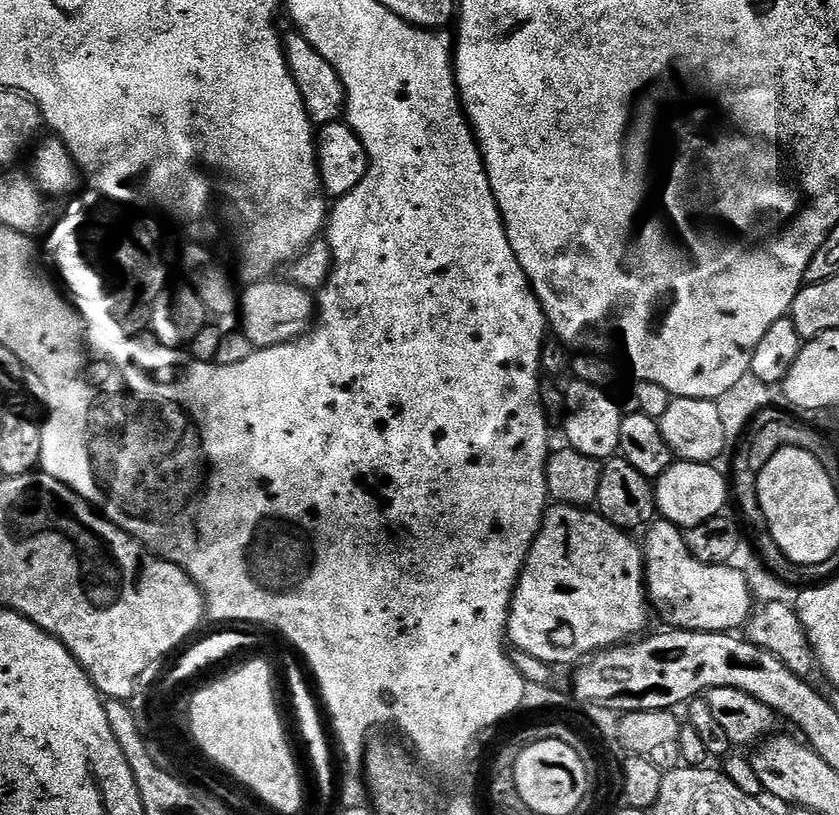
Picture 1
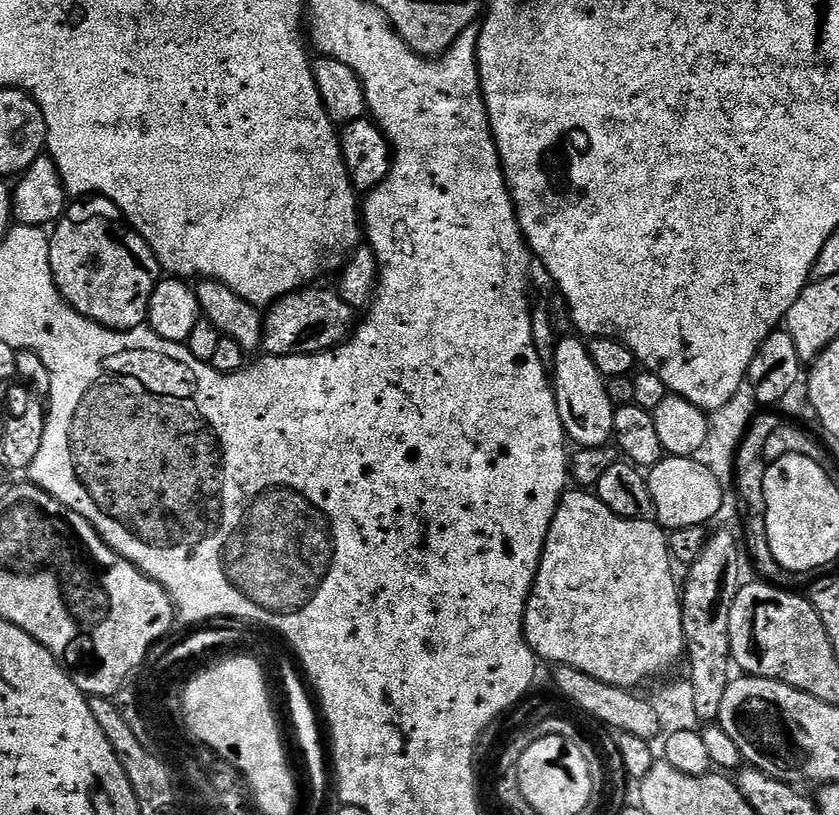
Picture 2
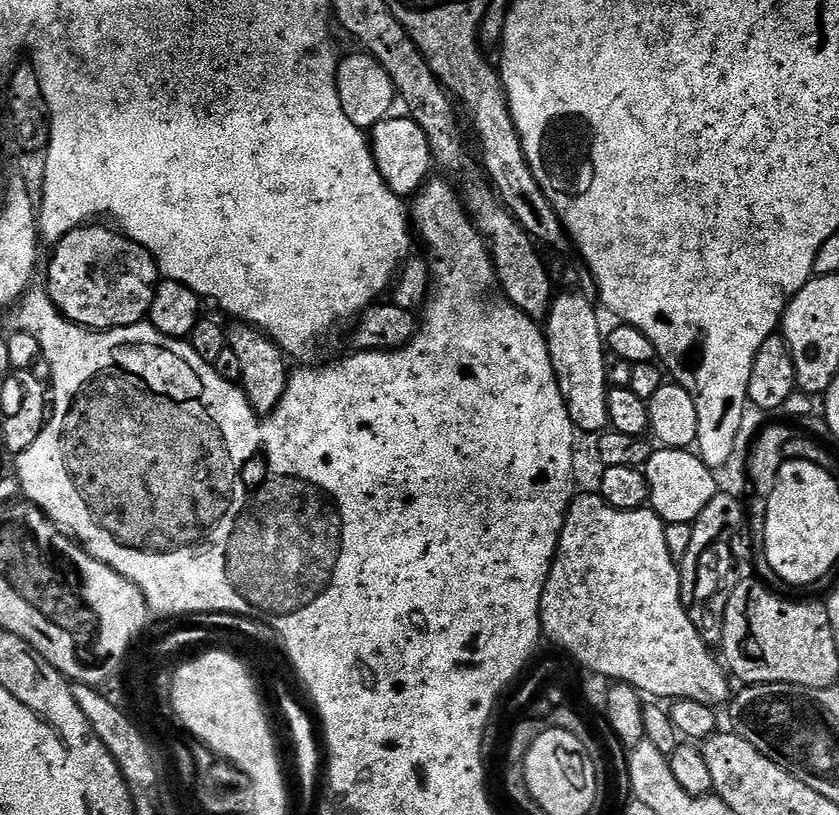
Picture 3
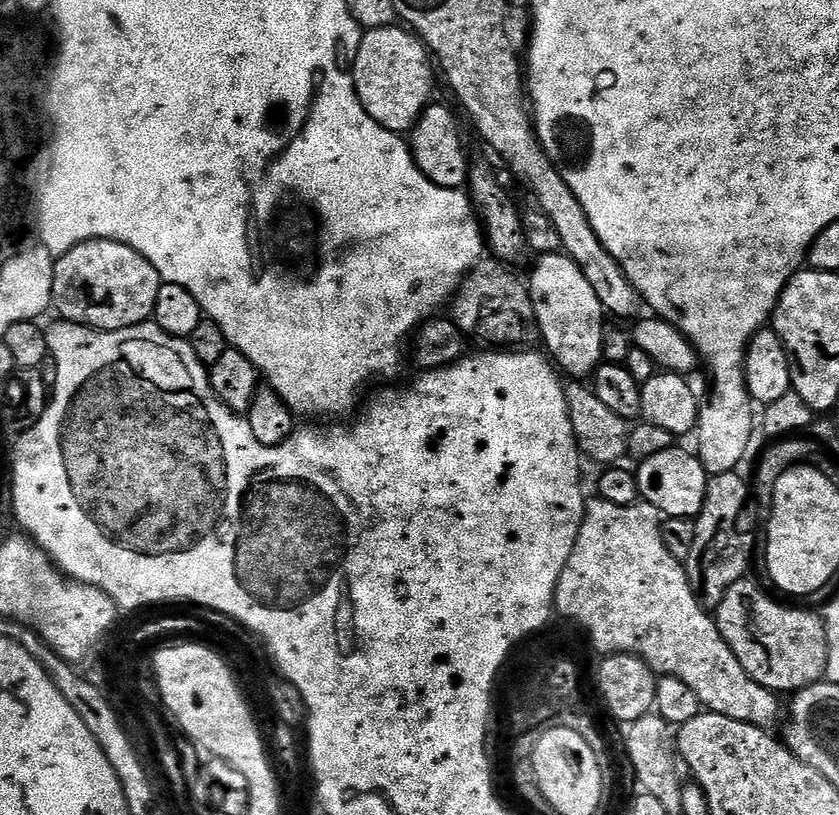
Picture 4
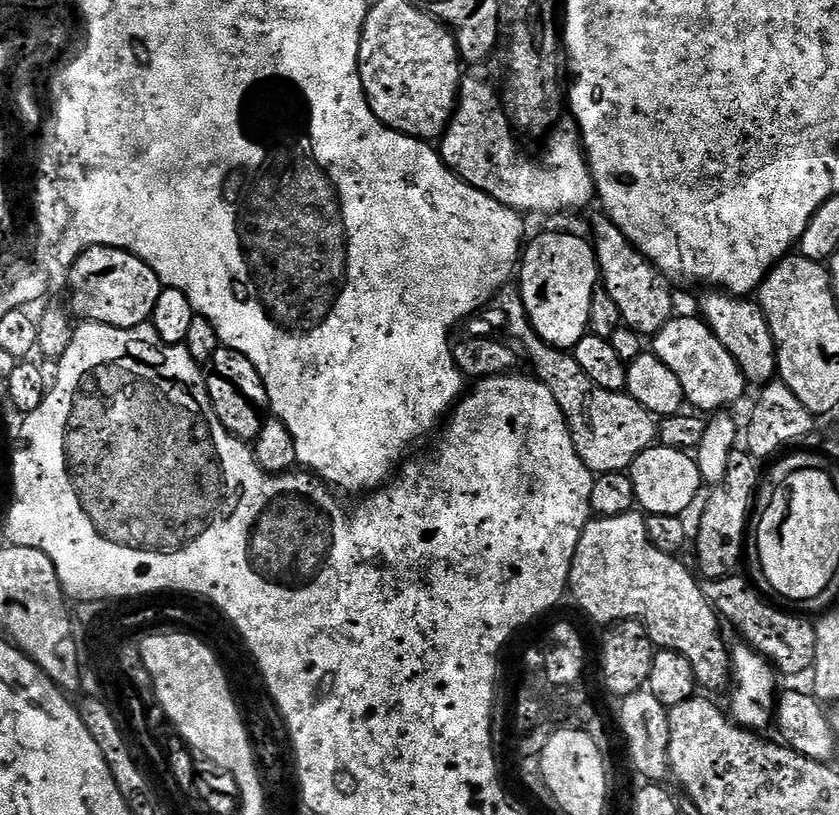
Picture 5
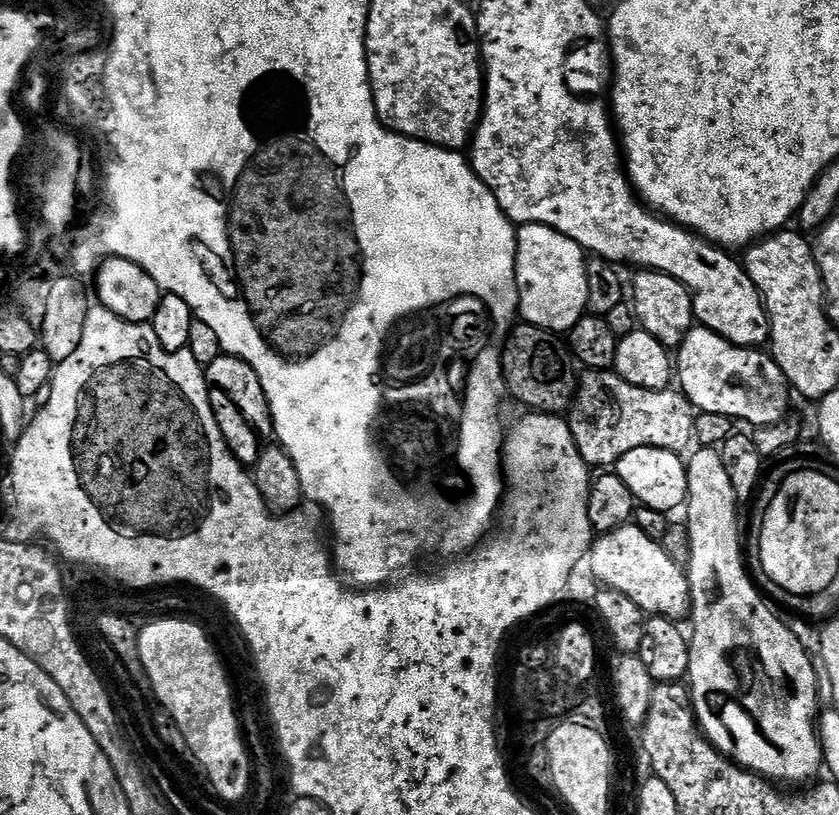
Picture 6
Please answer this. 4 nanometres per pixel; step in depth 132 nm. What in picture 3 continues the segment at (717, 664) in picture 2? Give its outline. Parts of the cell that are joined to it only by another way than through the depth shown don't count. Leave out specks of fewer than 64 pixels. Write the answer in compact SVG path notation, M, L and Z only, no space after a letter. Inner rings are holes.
M717 491L716 496L710 498L706 510L692 521L690 551L678 564L682 606L690 622L694 622L694 630L702 634L709 646L719 645L722 641L726 606L730 606L730 594L734 594L742 579L742 573L736 569L736 552L732 549L736 535L746 528L746 508L740 503L741 497Z

